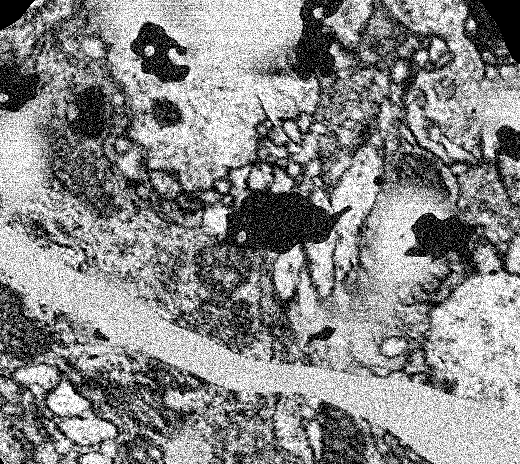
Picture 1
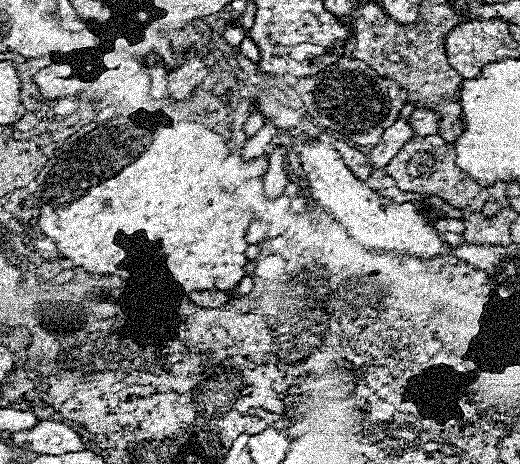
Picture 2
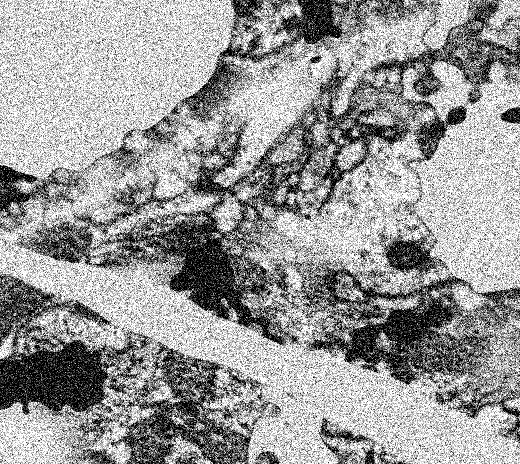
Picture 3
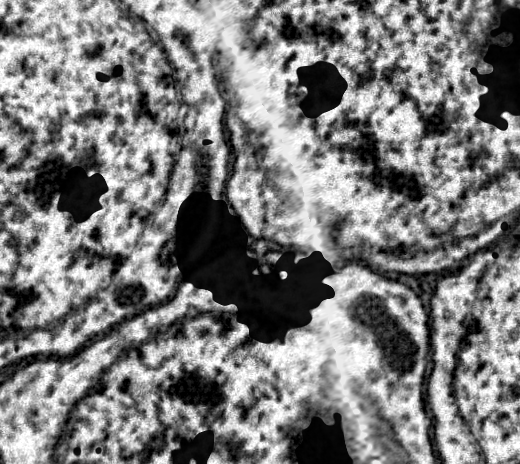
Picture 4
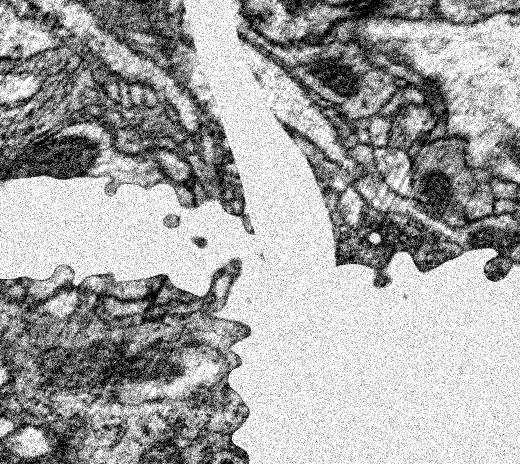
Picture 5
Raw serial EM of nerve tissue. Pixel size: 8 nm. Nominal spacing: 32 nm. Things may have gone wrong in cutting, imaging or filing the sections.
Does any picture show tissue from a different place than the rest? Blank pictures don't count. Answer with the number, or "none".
4

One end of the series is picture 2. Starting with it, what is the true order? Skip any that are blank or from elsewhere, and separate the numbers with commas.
2, 1, 3, 5

